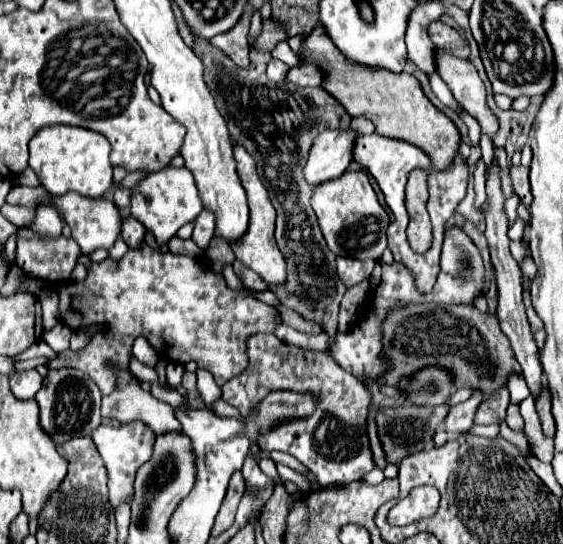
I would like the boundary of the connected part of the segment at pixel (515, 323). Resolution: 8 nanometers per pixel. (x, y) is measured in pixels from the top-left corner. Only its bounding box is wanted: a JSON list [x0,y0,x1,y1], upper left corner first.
[485,161,541,395]

